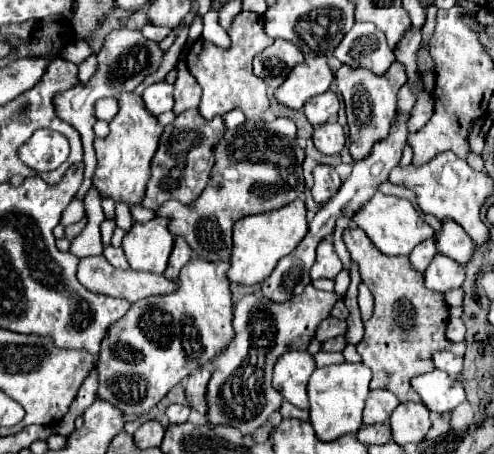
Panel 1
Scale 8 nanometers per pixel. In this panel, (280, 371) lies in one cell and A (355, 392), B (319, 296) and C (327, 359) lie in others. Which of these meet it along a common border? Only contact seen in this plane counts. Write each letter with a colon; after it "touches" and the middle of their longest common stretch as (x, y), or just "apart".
A: touches (306, 389)
B: touches (273, 367)
C: touches (314, 362)

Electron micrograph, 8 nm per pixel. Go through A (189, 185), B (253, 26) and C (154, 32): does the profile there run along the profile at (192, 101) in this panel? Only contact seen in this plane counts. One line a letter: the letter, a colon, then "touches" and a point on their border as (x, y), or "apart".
A: touches (186, 110)
B: touches (195, 80)
C: apart

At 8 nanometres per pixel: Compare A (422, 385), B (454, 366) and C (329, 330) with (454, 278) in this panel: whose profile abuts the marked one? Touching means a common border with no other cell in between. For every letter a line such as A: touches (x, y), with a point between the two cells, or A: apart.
A: apart
B: apart
C: apart

